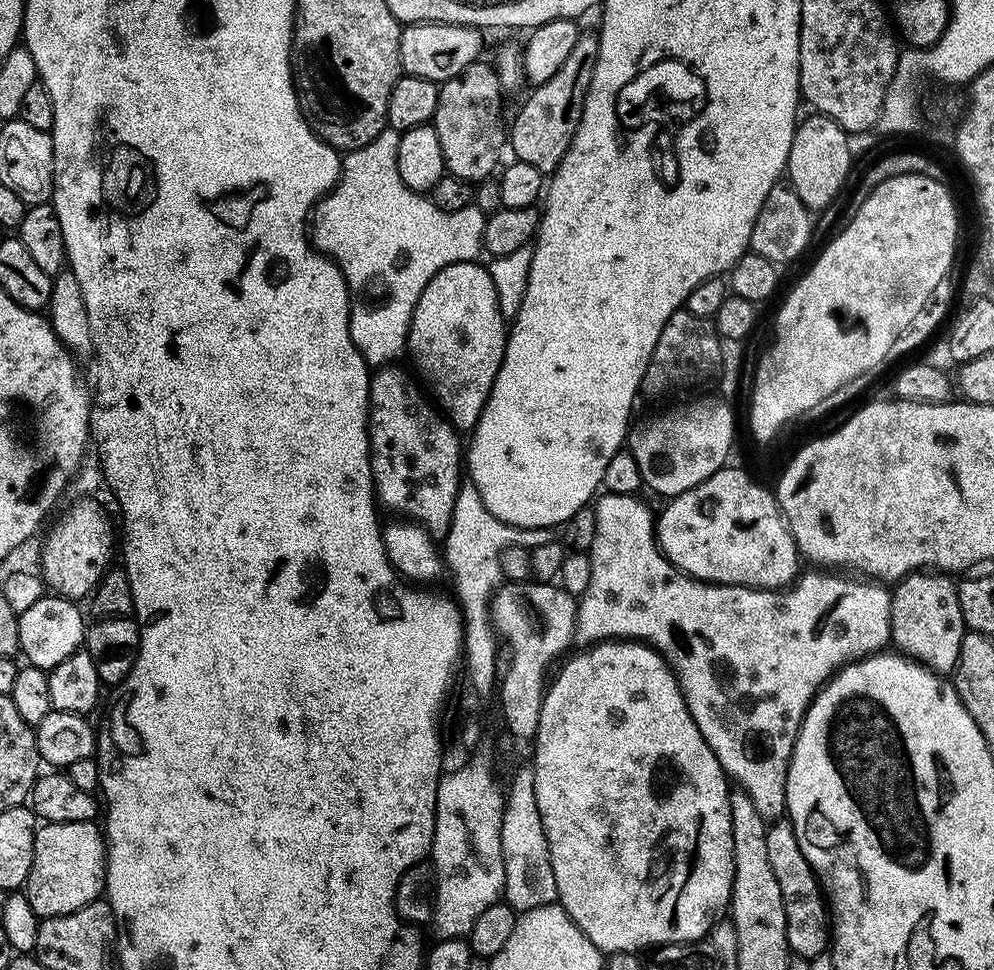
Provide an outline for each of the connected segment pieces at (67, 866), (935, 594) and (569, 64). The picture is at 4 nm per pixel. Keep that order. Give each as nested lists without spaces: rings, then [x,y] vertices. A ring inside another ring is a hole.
[[[44,822],[37,827],[34,838],[34,858],[26,895],[34,914],[41,918],[74,914],[82,906],[101,899],[105,891],[106,836],[99,823]]]
[[[921,570],[905,576],[892,592],[891,643],[896,643],[895,647],[903,655],[941,674],[955,669],[966,631],[956,585],[957,581],[951,575],[939,570]]]
[[[577,35],[574,48],[570,50],[570,54],[566,54],[566,62],[562,62],[562,70],[556,71],[554,78],[550,78],[545,84],[535,85],[531,89],[532,93],[525,98],[524,105],[516,112],[512,130],[510,126],[511,155],[515,159],[526,162],[545,174],[555,172],[578,130],[582,106],[598,58],[599,45],[599,39],[595,35]]]

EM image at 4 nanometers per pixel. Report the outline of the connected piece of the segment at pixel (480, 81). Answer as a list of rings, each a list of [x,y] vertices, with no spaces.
[[[484,60],[468,64],[463,73],[456,75],[441,83],[439,87],[438,106],[432,119],[432,125],[438,134],[438,142],[442,148],[445,169],[449,175],[458,177],[471,184],[478,184],[485,179],[489,179],[498,160],[500,145],[505,145],[506,130],[502,128],[502,95],[500,80],[497,77],[495,67],[485,63]]]

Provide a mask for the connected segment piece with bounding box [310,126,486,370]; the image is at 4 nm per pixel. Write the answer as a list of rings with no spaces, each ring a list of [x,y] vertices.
[[[385,126],[374,142],[347,153],[340,165],[340,179],[336,181],[335,188],[316,205],[310,216],[311,243],[335,262],[344,281],[349,282],[352,276],[356,276],[356,284],[364,284],[364,276],[380,276],[380,272],[384,272],[384,280],[388,280],[388,284],[380,284],[380,288],[376,288],[376,292],[384,292],[384,300],[366,306],[352,304],[348,313],[350,338],[364,361],[376,370],[399,361],[396,359],[405,355],[408,323],[412,321],[414,306],[418,298],[422,298],[422,290],[426,290],[430,278],[446,266],[475,261],[479,257],[476,255],[481,255],[484,242],[486,216],[475,206],[443,212],[432,204],[427,195],[404,185],[394,159],[399,141],[400,133]]]

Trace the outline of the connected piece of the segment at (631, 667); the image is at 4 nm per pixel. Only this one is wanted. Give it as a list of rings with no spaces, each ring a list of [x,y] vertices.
[[[635,640],[597,642],[577,656],[569,655],[559,665],[560,673],[551,677],[540,707],[538,730],[534,737],[536,757],[530,760],[534,772],[534,795],[538,802],[542,828],[549,842],[550,862],[557,883],[557,901],[566,915],[594,942],[601,954],[635,952],[640,948],[666,944],[692,944],[711,933],[720,911],[729,907],[734,882],[734,834],[730,820],[729,777],[718,762],[714,750],[702,738],[684,701],[684,691],[671,666],[651,644]]]

